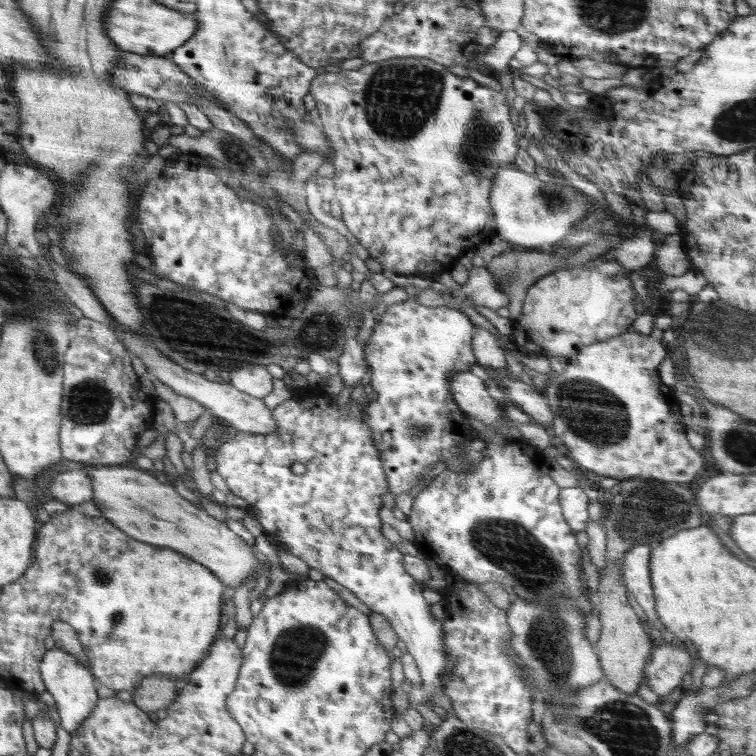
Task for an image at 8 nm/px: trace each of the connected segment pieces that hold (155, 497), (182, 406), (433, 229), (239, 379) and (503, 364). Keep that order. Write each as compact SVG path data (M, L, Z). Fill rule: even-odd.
M98 465L90 468L90 471L87 472L92 479L92 491L94 491L90 499L95 502L102 517L140 542L166 547L200 562L210 569L226 588L241 587L246 580L250 580L250 576L254 572L262 573L268 567L256 559L254 547L248 545L240 536L228 529L226 522L205 511L194 498L181 490L177 483L173 483L171 480L164 483L151 475L150 471L126 468L126 466L120 465Z
M151 378L152 386L155 387L157 398L165 401L174 412L174 418L180 424L188 424L188 422L195 422L197 418L200 418L204 412L208 411L202 403L175 394L171 387L162 384L158 378Z
M398 57L383 62L365 63L357 70L342 69L340 72L317 74L312 80L309 93L316 100L320 113L318 123L322 124L326 137L332 143L333 158L326 157L322 168L324 177L333 178L336 193L342 209L342 219L358 242L368 250L372 260L376 260L385 270L398 274L434 276L438 272L450 271L458 264L459 257L466 251L475 251L480 244L490 242L495 237L494 211L490 207L490 190L500 166L511 164L523 143L510 121L510 106L506 95L481 86L471 77L460 77L448 71L446 65L422 57Z
M244 365L230 372L230 385L255 398L264 399L272 392L272 374L260 365Z
M476 326L473 330L471 346L476 364L480 366L484 365L487 372L490 372L494 368L507 370L508 364L505 352L490 331Z

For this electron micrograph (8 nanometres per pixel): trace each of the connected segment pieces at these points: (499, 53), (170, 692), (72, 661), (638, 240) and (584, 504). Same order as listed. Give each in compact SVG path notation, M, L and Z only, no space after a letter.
M504 31L500 32L494 45L480 55L484 64L498 71L498 81L506 92L513 89L513 79L507 72L507 67L514 62L513 56L521 46L522 39L516 31Z
M154 673L147 676L132 692L133 702L145 713L166 709L177 697L176 682L172 675Z
M55 646L46 652L45 658L41 662L41 677L46 691L54 697L57 708L54 714L59 727L64 728L70 734L74 733L76 729L81 728L82 721L86 721L90 717L90 713L97 708L100 700L96 693L97 681L92 671L82 665L80 659L74 657L69 651Z
M643 228L640 233L632 234L622 241L616 249L608 250L601 255L603 260L613 261L616 259L624 268L638 271L642 268L655 264L657 246L652 242L653 230Z
M580 487L562 488L559 490L559 501L564 520L578 532L586 530L589 498Z

